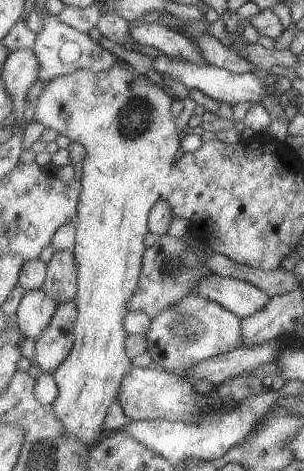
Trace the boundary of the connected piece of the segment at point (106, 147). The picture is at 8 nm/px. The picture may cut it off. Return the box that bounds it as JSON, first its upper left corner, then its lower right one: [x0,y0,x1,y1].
[35,62,184,447]

